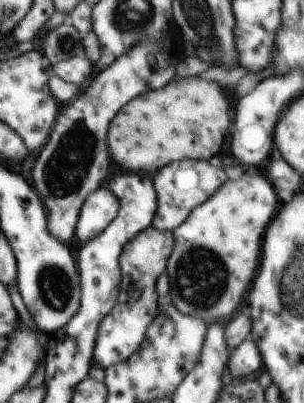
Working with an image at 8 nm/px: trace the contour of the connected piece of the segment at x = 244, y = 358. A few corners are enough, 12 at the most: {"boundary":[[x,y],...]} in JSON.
{"boundary":[[246,339],[231,351],[231,379],[260,371],[263,359],[257,344]]}

